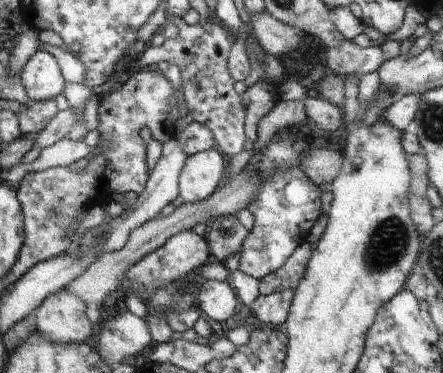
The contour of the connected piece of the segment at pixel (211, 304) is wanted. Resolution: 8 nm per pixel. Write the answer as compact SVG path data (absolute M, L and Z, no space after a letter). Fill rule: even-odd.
M204 280L196 297L196 307L206 312L207 316L224 323L234 317L238 304L235 290L226 281Z

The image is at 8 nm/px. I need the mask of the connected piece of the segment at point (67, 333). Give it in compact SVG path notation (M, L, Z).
M68 290L48 295L35 310L36 329L56 343L92 341L96 328L86 316L86 304Z

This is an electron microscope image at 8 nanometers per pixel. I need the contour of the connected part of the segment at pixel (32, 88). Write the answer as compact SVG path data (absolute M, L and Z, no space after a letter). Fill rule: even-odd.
M40 50L26 62L20 78L29 102L55 99L58 94L62 94L66 84L58 60L52 54Z

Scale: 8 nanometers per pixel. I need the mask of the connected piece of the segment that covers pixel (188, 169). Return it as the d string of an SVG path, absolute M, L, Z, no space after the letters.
M216 147L189 156L179 176L180 198L190 204L208 198L227 169L224 156Z

